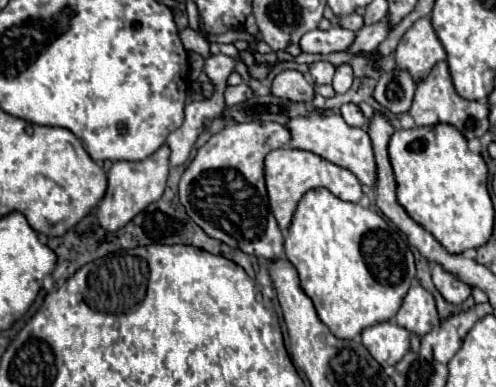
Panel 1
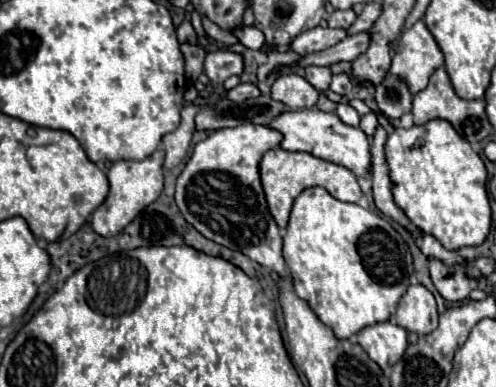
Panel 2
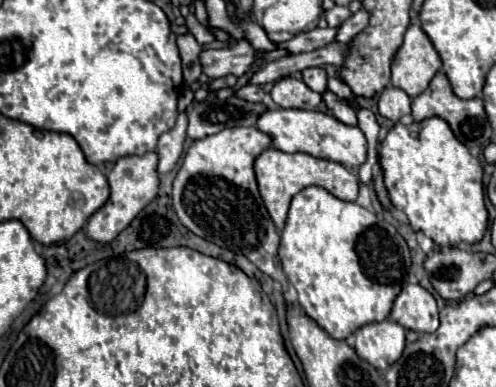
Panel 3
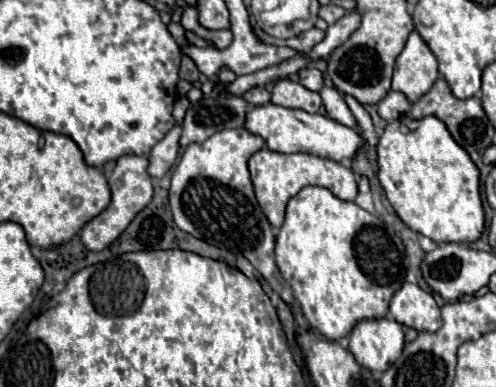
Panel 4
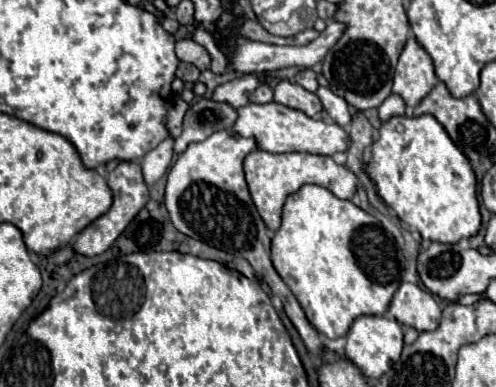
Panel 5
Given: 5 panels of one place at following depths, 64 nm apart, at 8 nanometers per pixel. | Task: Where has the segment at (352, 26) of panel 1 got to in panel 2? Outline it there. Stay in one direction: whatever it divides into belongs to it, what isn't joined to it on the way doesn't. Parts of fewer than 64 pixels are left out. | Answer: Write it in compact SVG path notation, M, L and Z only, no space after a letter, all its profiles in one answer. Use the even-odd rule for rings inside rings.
M336 10L330 18L328 18L328 26L330 28L350 28L356 20L354 10Z

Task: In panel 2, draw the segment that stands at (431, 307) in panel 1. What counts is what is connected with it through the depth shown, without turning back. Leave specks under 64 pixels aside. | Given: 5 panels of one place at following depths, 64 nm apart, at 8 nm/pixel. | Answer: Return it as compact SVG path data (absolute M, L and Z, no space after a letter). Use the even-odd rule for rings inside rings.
M422 284L410 286L398 304L396 322L408 332L416 332L416 334L432 332L438 324L436 300L432 292L428 292Z

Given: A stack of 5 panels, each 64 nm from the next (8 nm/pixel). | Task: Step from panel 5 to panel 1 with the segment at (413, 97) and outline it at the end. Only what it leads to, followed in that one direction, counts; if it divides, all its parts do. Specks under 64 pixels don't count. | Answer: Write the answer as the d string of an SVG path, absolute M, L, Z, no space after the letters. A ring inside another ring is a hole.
M426 16L416 20L396 48L396 66L408 68L414 80L418 80L424 78L440 60L446 60L446 52L432 28L430 18Z

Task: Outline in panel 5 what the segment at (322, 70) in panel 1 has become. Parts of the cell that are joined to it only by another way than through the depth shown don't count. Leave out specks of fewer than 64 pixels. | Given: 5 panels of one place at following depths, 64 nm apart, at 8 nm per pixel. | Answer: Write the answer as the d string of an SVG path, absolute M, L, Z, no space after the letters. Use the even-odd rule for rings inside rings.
M302 68L298 74L296 74L296 82L306 88L308 92L316 92L318 88L318 78L316 78L316 72L310 70L310 68Z

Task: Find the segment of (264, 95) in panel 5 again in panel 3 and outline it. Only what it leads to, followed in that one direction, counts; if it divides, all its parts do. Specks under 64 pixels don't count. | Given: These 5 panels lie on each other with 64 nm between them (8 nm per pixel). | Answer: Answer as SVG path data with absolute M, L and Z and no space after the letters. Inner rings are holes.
M246 84L240 90L236 90L234 96L242 98L242 100L248 100L248 102L260 102L264 98L264 90L256 84Z

